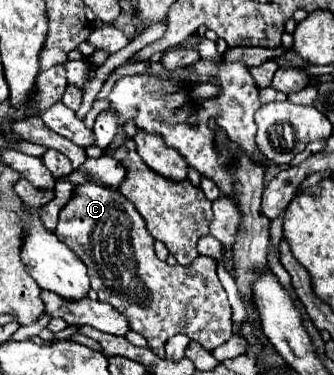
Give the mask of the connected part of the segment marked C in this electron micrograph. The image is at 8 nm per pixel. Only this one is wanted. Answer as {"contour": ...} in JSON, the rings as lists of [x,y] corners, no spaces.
{"contour":[[[90,182],[80,184],[76,188],[76,196],[60,210],[60,222],[54,234],[58,234],[58,238],[64,240],[66,246],[70,246],[70,250],[74,250],[74,254],[78,254],[78,258],[86,264],[92,290],[98,292],[98,298],[124,314],[130,328],[148,340],[148,348],[154,350],[164,346],[174,334],[188,334],[206,350],[214,350],[232,336],[232,312],[226,292],[218,280],[214,260],[198,256],[192,266],[168,266],[158,260],[154,252],[154,238],[146,230],[142,216],[120,192]]]}

